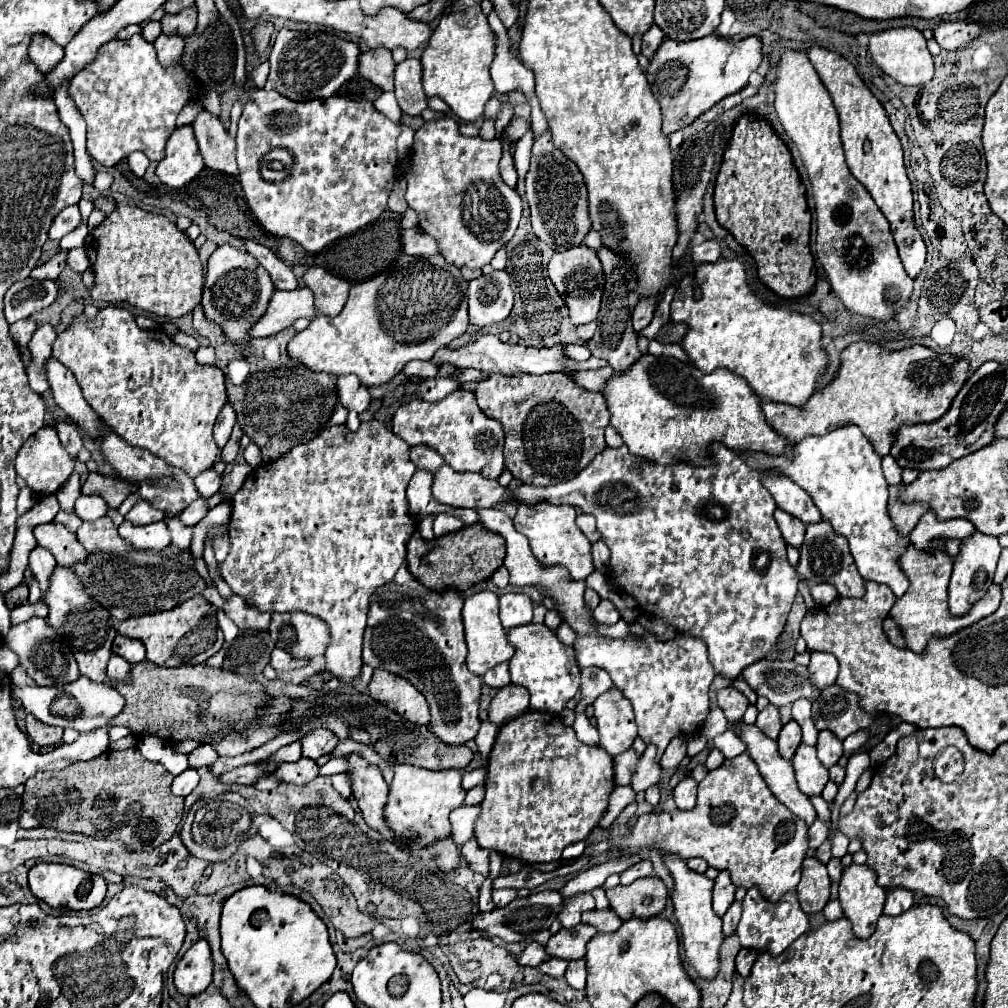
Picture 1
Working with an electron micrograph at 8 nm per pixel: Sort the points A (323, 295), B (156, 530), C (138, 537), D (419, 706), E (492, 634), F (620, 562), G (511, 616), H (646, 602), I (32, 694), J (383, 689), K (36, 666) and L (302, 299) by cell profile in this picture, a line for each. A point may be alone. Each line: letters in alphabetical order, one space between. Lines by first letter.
A
B C
D J
E
F H
G
I
K
L

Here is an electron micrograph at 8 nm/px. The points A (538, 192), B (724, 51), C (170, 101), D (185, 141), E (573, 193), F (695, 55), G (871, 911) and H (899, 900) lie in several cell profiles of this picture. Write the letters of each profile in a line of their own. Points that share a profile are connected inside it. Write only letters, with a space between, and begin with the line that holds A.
A E
B F
C
D
G
H

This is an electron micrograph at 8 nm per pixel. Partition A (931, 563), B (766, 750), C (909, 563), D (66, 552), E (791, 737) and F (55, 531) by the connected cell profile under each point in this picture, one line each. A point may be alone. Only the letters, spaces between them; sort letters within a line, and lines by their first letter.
A C
B
D F
E

